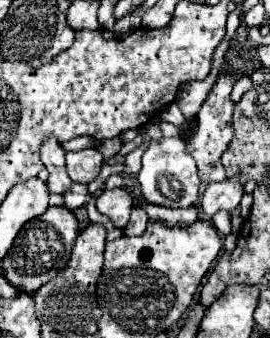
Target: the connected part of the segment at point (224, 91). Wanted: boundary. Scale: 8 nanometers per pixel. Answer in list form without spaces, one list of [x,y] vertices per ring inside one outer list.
[[[241,73],[219,75],[215,87],[211,89],[211,93],[209,93],[207,101],[203,103],[199,115],[195,117],[197,127],[185,135],[185,139],[187,139],[187,153],[195,159],[197,169],[199,169],[199,175],[203,175],[203,183],[209,183],[209,181],[225,181],[225,169],[221,165],[221,155],[227,149],[229,141],[233,139],[233,123],[231,123],[231,117],[233,117],[233,101],[231,101],[229,95],[231,95],[233,83],[235,83],[235,79],[239,75]]]

